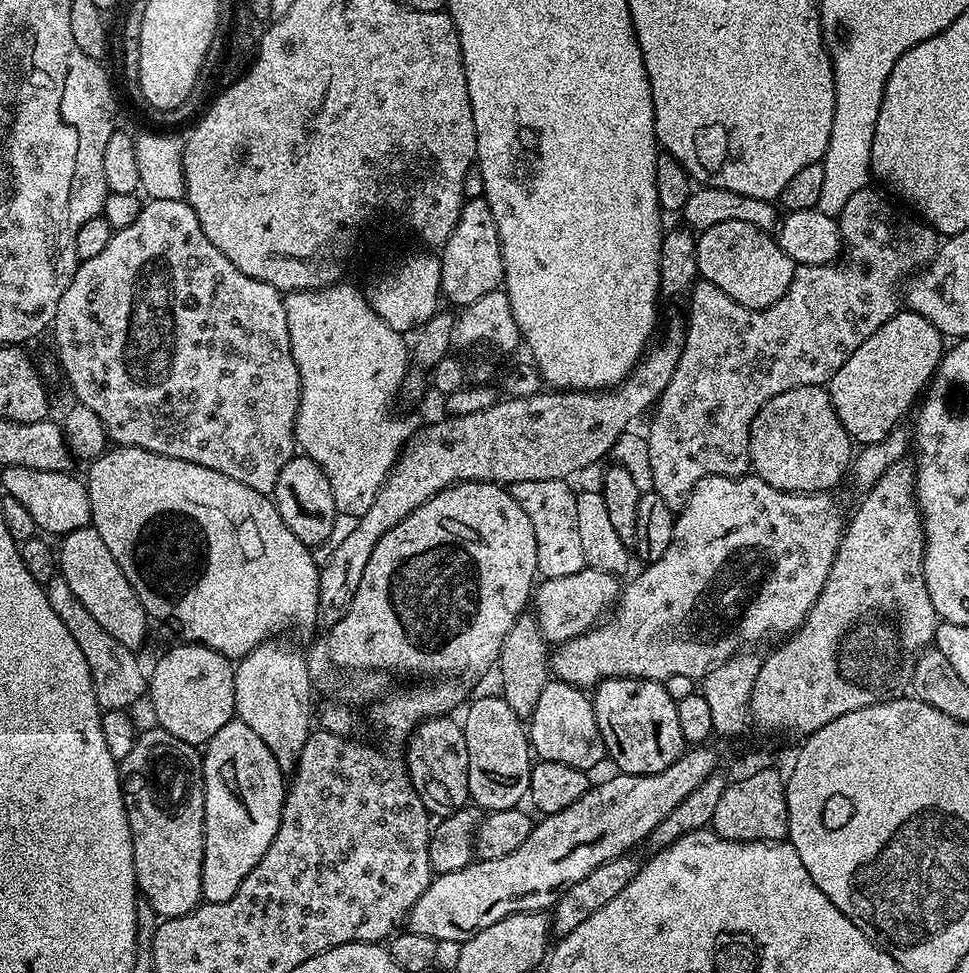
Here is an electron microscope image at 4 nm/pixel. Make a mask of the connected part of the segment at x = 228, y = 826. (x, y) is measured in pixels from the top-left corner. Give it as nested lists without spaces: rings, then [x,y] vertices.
[[[234,718],[214,738],[209,740],[202,752],[204,762],[204,861],[202,862],[202,897],[209,904],[221,904],[242,886],[246,874],[262,862],[262,854],[270,850],[274,834],[278,834],[280,815],[284,809],[286,776],[281,772],[274,754],[239,718]]]

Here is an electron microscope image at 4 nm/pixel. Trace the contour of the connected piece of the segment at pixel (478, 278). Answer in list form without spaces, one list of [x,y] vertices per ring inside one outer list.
[[[465,200],[458,226],[442,245],[440,258],[440,290],[445,301],[459,306],[478,302],[482,294],[497,291],[504,283],[504,259],[498,238],[498,226],[490,206],[484,200]]]

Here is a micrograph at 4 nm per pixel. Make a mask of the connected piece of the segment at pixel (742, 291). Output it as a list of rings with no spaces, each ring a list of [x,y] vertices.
[[[718,222],[705,232],[696,236],[696,271],[703,279],[708,280],[722,294],[730,294],[734,302],[747,308],[765,308],[782,298],[796,273],[796,261],[776,245],[775,239],[760,228],[750,226],[750,222]]]

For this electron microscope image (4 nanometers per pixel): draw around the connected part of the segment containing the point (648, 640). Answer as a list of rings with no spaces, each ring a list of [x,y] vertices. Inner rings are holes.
[[[745,474],[745,475],[743,475],[743,476],[741,476],[741,477],[739,477],[739,478],[737,478],[737,477],[735,477],[735,476],[707,476],[707,477],[706,477],[706,478],[702,478],[702,479],[701,479],[701,480],[700,480],[700,481],[698,481],[698,483],[697,483],[697,484],[696,484],[696,485],[695,485],[695,486],[694,486],[694,490],[693,490],[693,491],[692,491],[692,492],[691,492],[691,493],[690,493],[690,494],[689,494],[689,495],[688,495],[688,499],[687,499],[687,501],[686,501],[686,503],[685,503],[685,505],[684,505],[684,507],[683,507],[683,508],[681,508],[681,509],[679,509],[679,512],[678,512],[678,515],[677,515],[677,516],[676,516],[676,525],[675,525],[675,526],[674,526],[674,534],[673,534],[673,535],[672,535],[672,541],[671,541],[671,542],[670,542],[670,546],[669,546],[669,547],[668,547],[668,549],[667,549],[667,550],[666,550],[666,554],[662,554],[662,558],[658,558],[658,562],[654,562],[654,563],[653,563],[653,564],[649,564],[649,565],[647,565],[647,567],[645,567],[645,568],[644,568],[644,569],[643,569],[643,570],[644,570],[644,571],[645,571],[645,572],[644,572],[644,573],[642,573],[642,574],[641,574],[641,576],[636,576],[636,577],[634,577],[634,578],[633,578],[633,580],[632,580],[632,581],[630,581],[630,582],[629,582],[629,584],[627,584],[627,583],[625,583],[625,584],[624,584],[624,585],[623,585],[623,588],[622,588],[622,591],[621,591],[621,594],[620,594],[620,599],[619,599],[619,601],[618,601],[618,603],[617,603],[617,604],[616,604],[616,605],[615,605],[615,608],[614,608],[614,611],[613,611],[613,612],[612,612],[612,613],[611,613],[611,616],[612,616],[612,615],[613,615],[613,616],[612,616],[612,621],[610,621],[610,622],[609,622],[609,624],[607,624],[607,622],[604,622],[604,623],[601,623],[601,624],[600,624],[600,625],[599,625],[599,626],[597,626],[597,627],[595,627],[595,628],[592,628],[592,629],[591,629],[591,630],[589,630],[589,631],[588,631],[588,632],[584,632],[584,633],[583,633],[583,634],[581,634],[581,636],[575,636],[575,638],[573,638],[573,640],[566,640],[566,641],[563,641],[563,643],[561,643],[561,644],[560,644],[560,645],[559,645],[559,647],[557,647],[557,648],[560,648],[560,649],[558,649],[558,650],[557,650],[557,652],[556,652],[556,649],[555,649],[555,651],[553,651],[553,652],[552,652],[552,653],[551,653],[551,656],[550,656],[550,668],[551,668],[551,671],[552,671],[552,672],[553,672],[553,673],[554,673],[554,676],[555,676],[555,679],[557,679],[557,680],[564,680],[564,681],[565,681],[565,682],[566,682],[566,683],[568,683],[568,684],[573,684],[573,685],[574,685],[574,687],[575,687],[575,688],[582,688],[582,689],[585,689],[585,690],[588,690],[588,689],[591,689],[591,688],[592,688],[592,687],[593,687],[593,686],[595,686],[595,685],[597,685],[597,684],[600,684],[600,683],[601,683],[601,682],[602,682],[602,681],[604,681],[604,680],[614,680],[614,679],[617,679],[617,678],[631,678],[631,679],[634,679],[634,680],[659,680],[659,681],[661,681],[661,682],[663,682],[663,681],[665,681],[665,680],[667,680],[667,679],[668,679],[668,677],[670,677],[670,676],[673,676],[673,675],[674,675],[674,674],[686,674],[686,675],[687,675],[687,676],[691,676],[691,677],[693,677],[693,678],[703,678],[703,676],[705,676],[705,674],[706,674],[706,673],[707,673],[707,672],[709,672],[709,670],[711,670],[711,668],[714,668],[714,667],[716,667],[716,665],[717,665],[717,664],[721,664],[721,663],[722,663],[722,662],[726,662],[726,661],[727,661],[727,660],[729,660],[729,658],[730,658],[730,657],[732,657],[732,656],[735,656],[735,655],[737,655],[737,653],[739,653],[739,652],[740,652],[740,651],[741,651],[741,649],[743,649],[743,648],[740,648],[740,647],[742,647],[742,646],[743,646],[743,644],[746,644],[746,643],[748,643],[748,642],[749,642],[749,641],[750,641],[750,642],[754,642],[754,641],[756,641],[756,640],[760,640],[760,639],[762,639],[762,638],[764,638],[764,637],[766,637],[766,636],[772,636],[772,635],[774,635],[774,634],[775,634],[775,633],[776,633],[776,634],[782,634],[782,635],[781,635],[781,636],[784,636],[784,635],[787,635],[787,634],[791,634],[791,633],[793,633],[793,632],[795,632],[795,631],[796,631],[796,629],[797,629],[797,628],[799,628],[799,627],[800,627],[800,624],[801,624],[801,622],[803,622],[803,620],[804,620],[804,618],[805,618],[805,615],[806,615],[806,613],[808,613],[808,611],[809,611],[809,610],[810,610],[810,609],[811,609],[811,608],[812,608],[812,603],[813,603],[813,602],[815,602],[815,601],[816,601],[816,599],[817,599],[817,598],[818,598],[818,594],[822,594],[822,586],[826,586],[826,578],[827,578],[827,577],[828,577],[828,575],[829,575],[829,574],[830,574],[830,566],[834,566],[834,558],[835,558],[835,557],[836,557],[836,551],[837,551],[837,550],[838,550],[838,546],[839,546],[839,545],[840,545],[840,540],[841,540],[841,538],[843,538],[843,536],[844,536],[844,529],[845,529],[845,527],[846,527],[846,520],[845,520],[845,517],[843,517],[843,518],[842,518],[842,517],[840,517],[840,508],[839,508],[839,506],[838,506],[838,505],[836,505],[836,504],[835,504],[835,502],[834,502],[834,501],[832,501],[832,500],[831,500],[831,498],[830,498],[830,497],[831,497],[831,495],[828,495],[828,494],[805,494],[805,493],[803,493],[803,492],[783,492],[783,491],[782,491],[782,490],[778,490],[778,489],[777,489],[777,488],[775,488],[775,487],[774,487],[774,486],[770,486],[770,485],[769,485],[769,484],[767,484],[767,483],[766,483],[766,482],[762,482],[762,478],[761,478],[761,477],[760,477],[760,476],[758,476],[758,475],[755,475],[755,474]],[[756,604],[760,604],[760,606],[761,606],[761,608],[762,608],[762,609],[764,609],[764,610],[758,610],[758,611],[756,611],[756,612],[755,612],[755,610],[756,610]],[[754,612],[755,612],[755,614],[754,614],[754,624],[748,624],[748,625],[746,625],[746,626],[745,626],[745,627],[744,627],[744,628],[743,628],[743,624],[746,624],[746,623],[748,623],[748,622],[749,622],[749,620],[750,620],[750,618],[751,618],[751,616],[752,616],[752,614],[753,614],[753,613],[754,613]]]

